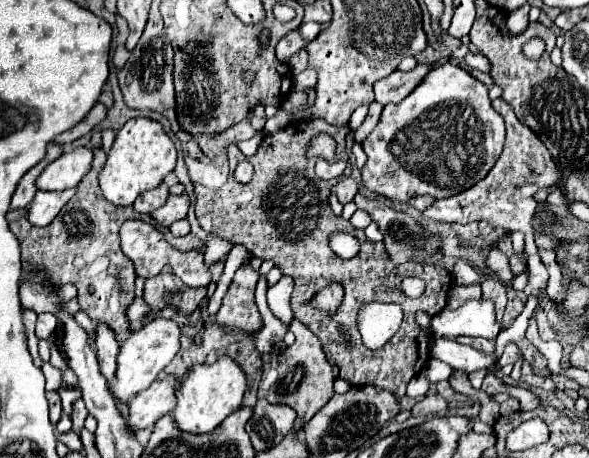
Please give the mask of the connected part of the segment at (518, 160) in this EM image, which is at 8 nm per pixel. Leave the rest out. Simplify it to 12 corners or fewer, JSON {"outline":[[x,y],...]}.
{"outline":[[504,99],[506,143],[478,185],[424,209],[426,219],[522,231],[526,299],[546,291],[534,243],[538,189],[561,173]]}

